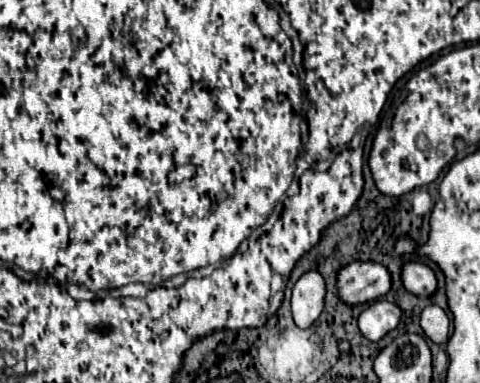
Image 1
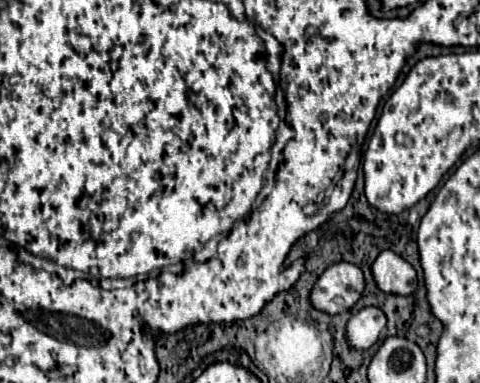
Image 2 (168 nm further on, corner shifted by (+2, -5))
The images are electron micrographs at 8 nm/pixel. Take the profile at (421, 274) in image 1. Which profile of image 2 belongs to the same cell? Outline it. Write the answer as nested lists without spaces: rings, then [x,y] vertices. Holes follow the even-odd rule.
[[[385,250],[371,266],[377,286],[387,294],[411,296],[417,290],[417,272],[399,254]]]

